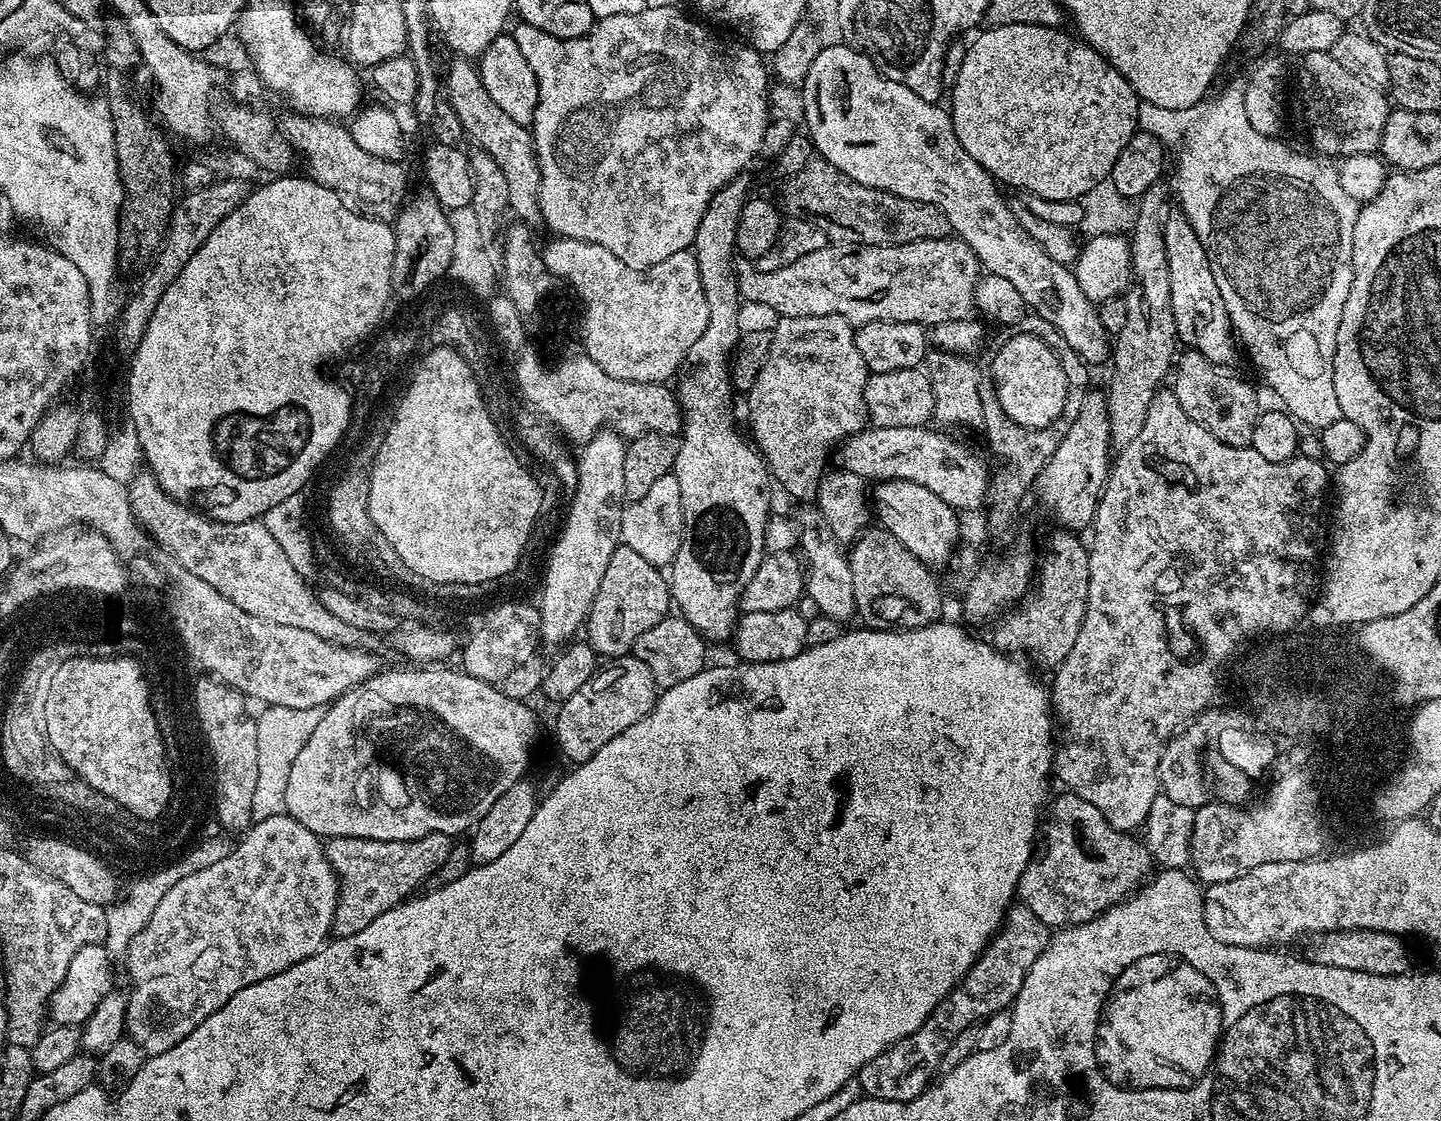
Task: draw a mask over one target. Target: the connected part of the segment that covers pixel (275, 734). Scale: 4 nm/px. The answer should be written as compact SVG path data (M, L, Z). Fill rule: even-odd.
M267 705L260 717L255 717L258 730L258 768L256 774L258 782L254 786L254 798L252 799L253 821L265 820L271 816L279 816L284 812L284 799L288 793L290 780L290 766L298 758L302 746L306 746L306 738L314 734L314 726L325 713L324 708L307 708L306 710L294 710L290 706Z

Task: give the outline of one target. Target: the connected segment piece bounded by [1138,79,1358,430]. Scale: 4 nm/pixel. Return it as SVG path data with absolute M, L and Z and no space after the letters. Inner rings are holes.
M1232 80L1220 93L1215 96L1215 94L1209 95L1207 98L1200 101L1200 103L1190 106L1186 110L1162 110L1162 106L1156 106L1155 104L1145 104L1141 102L1138 106L1138 128L1141 132L1149 132L1154 134L1161 140L1162 143L1166 146L1172 146L1180 140L1180 157L1176 160L1176 188L1174 184L1174 192L1180 195L1180 204L1179 207L1186 214L1186 218L1190 222L1190 226L1194 226L1194 234L1198 234L1198 242L1202 242L1202 246L1206 250L1206 258L1210 262L1210 270L1214 274L1214 282L1218 282L1218 290L1222 294L1222 302L1226 306L1228 311L1228 316L1231 318L1234 325L1235 335L1238 337L1239 343L1242 345L1243 351L1244 348L1248 351L1248 356L1250 359L1256 363L1256 368L1258 371L1264 375L1264 380L1269 384L1270 387L1276 391L1276 396L1281 400L1283 407L1286 409L1289 416L1293 420L1299 422L1301 425L1309 424L1313 430L1319 430L1330 426L1330 422L1341 419L1340 407L1338 406L1338 394L1334 394L1334 354L1336 353L1336 343L1338 342L1338 326L1342 322L1342 310L1344 309L1344 303L1346 298L1350 296L1350 282L1352 281L1352 251L1354 250L1354 222L1356 221L1356 214L1358 211L1358 203L1354 198L1350 198L1349 194L1346 194L1346 191L1342 190L1339 186L1338 178L1336 177L1335 171L1331 167L1329 169L1321 162L1315 155L1307 154L1308 156L1303 156L1300 152L1295 152L1292 148L1287 148L1286 145L1280 141L1280 138L1269 138L1258 134L1258 130L1254 130L1254 126L1250 126L1250 118L1246 118L1246 106L1244 105L1244 85L1245 81L1241 80Z

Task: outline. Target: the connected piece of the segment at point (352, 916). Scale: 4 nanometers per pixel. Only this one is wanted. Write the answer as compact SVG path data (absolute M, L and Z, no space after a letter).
M431 832L421 840L331 837L326 844L326 855L338 881L332 932L336 936L358 934L358 930L366 930L378 914L386 914L395 904L404 903L423 880L430 879L451 858L452 840L446 832Z

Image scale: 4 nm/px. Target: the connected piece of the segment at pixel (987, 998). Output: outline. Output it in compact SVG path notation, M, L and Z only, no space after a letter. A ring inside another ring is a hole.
M1013 903L1012 907L1005 912L1004 922L1000 925L1000 929L996 931L992 941L974 962L972 969L963 976L955 988L946 994L946 998L942 998L942 1002L938 1002L938 1006L934 1006L930 1018L926 1018L926 1022L922 1022L922 1026L918 1026L918 1030L914 1030L914 1034L902 1038L896 1044L891 1044L882 1054L878 1054L878 1058L866 1062L866 1066L860 1068L858 1079L861 1093L873 1100L889 1100L903 1104L907 1100L913 1100L922 1095L939 1073L942 1054L946 1052L947 1046L962 1030L966 1030L967 1027L975 1025L977 1022L982 1022L987 1016L994 1015L995 1012L1011 1009L1012 1005L1016 1003L1016 995L1018 990L1022 990L1022 982L1026 982L1026 974L1030 970L1030 966L1034 966L1034 962L1038 962L1038 954L1042 954L1042 950L1046 950L1049 939L1050 929L1047 924L1042 922L1042 918L1038 918L1038 914L1034 914L1034 910L1030 910L1024 904Z

